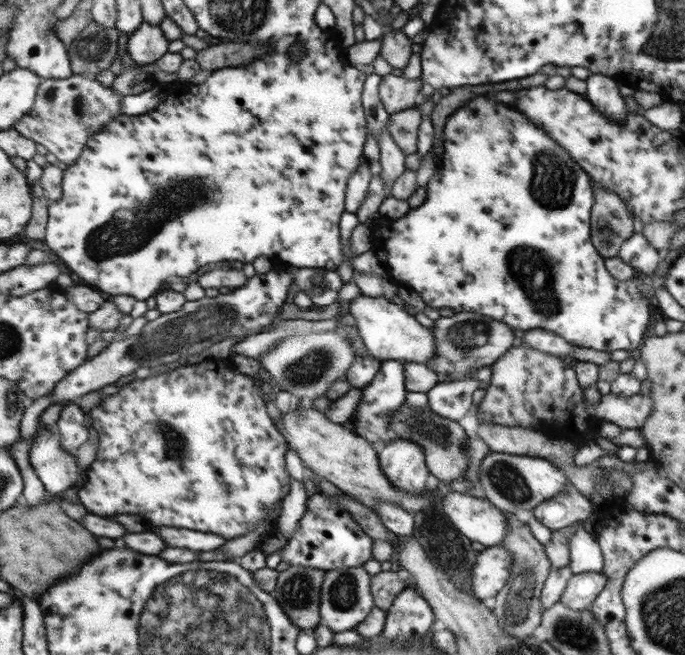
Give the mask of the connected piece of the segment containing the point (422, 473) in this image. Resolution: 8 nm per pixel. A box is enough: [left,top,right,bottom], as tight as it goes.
[378,439,430,496]

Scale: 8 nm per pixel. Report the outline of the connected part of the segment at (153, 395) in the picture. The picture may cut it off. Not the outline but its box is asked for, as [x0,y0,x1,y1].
[79,359,291,540]

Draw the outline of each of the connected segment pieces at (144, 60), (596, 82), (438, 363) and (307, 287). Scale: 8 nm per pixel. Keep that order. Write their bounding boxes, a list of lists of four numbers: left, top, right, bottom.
[[130,22,170,65],[586,74,627,120],[426,312,514,384],[286,266,347,310]]

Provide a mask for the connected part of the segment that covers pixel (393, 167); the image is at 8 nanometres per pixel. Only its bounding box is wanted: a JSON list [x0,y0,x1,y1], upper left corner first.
[379,126,405,190]

